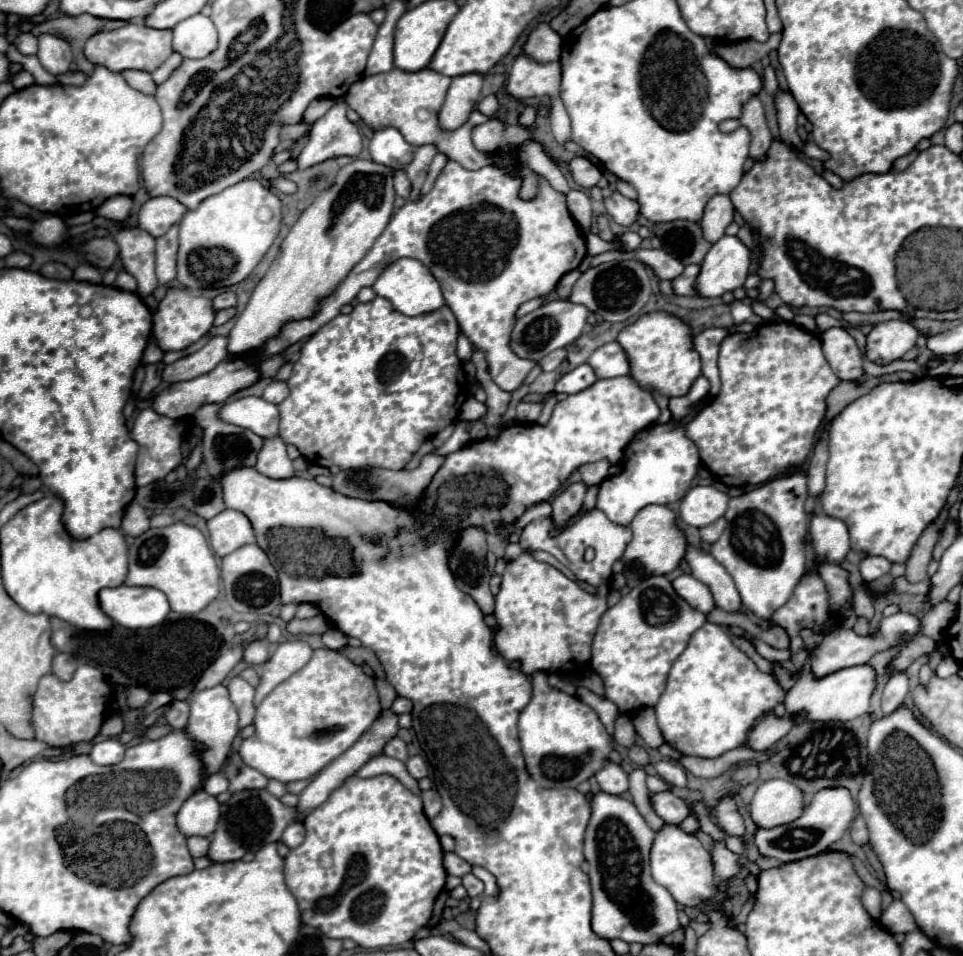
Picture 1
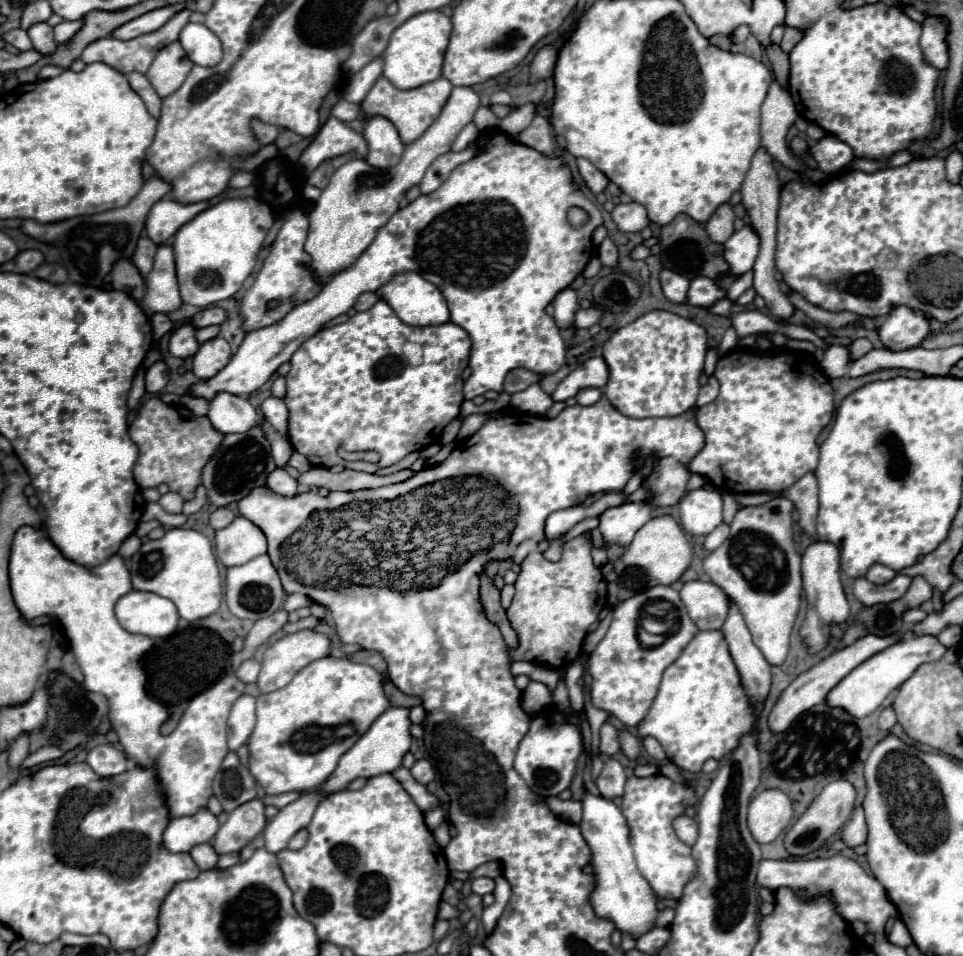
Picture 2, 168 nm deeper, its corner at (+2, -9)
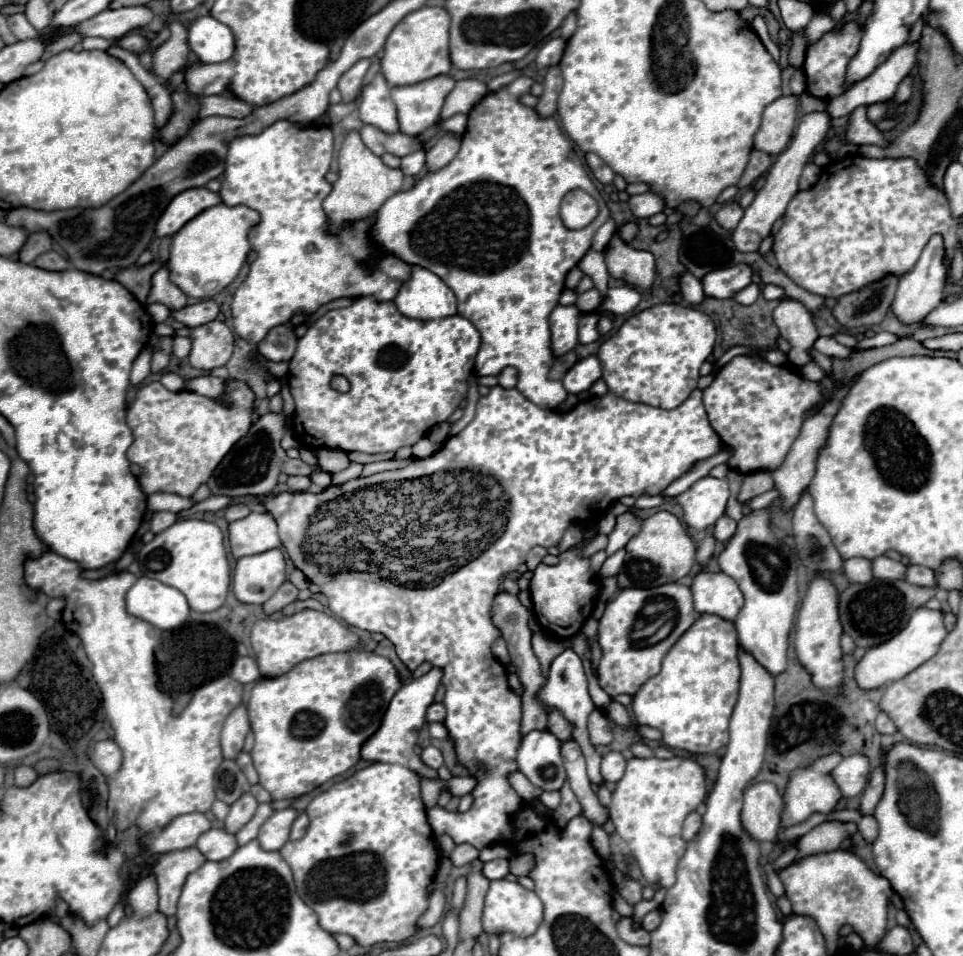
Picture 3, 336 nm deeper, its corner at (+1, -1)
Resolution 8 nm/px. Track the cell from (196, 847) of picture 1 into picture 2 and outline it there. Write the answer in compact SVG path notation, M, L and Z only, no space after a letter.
M202 843L202 845L194 847L194 849L190 851L190 855L192 855L192 859L196 861L196 865L200 867L200 871L214 869L216 863L218 863L218 857L220 857L210 843Z

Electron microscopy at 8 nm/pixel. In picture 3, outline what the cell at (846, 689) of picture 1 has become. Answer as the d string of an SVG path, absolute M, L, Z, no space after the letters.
M919 607L911 615L907 627L899 631L899 635L891 637L887 643L879 643L879 647L871 647L871 651L867 651L861 657L861 661L855 665L855 681L859 683L859 687L863 687L863 691L871 691L871 689L885 687L897 679L903 679L905 675L909 675L913 669L917 669L921 663L925 663L937 653L945 635L947 631L943 627L941 611Z

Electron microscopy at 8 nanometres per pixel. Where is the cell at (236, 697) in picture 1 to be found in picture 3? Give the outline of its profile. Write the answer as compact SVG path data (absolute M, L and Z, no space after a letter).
M241 703L227 717L221 731L221 749L223 749L225 759L237 757L237 753L243 749L247 733L249 733L249 715L247 715L247 707Z

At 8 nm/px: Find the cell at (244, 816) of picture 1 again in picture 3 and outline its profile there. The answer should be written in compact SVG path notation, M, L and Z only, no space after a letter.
M251 793L239 797L239 799L231 805L231 811L229 811L227 819L223 821L223 823L225 823L225 831L235 835L241 827L245 827L245 825L253 819L253 815L255 815L255 811L257 811L257 805L259 805L259 803L257 803L257 799L255 799Z

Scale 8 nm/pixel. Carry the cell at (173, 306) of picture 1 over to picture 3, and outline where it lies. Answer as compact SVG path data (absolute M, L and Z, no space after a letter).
M175 337L175 339L173 339L173 353L175 353L179 359L187 357L189 351L191 351L191 339L189 339L189 337Z

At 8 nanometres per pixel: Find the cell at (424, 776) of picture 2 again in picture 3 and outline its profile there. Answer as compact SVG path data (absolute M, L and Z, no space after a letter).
M429 745L429 747L423 749L423 753L421 753L421 761L423 761L427 767L431 767L431 769L439 769L439 767L443 765L441 751L439 751L437 747L433 747L433 745Z

